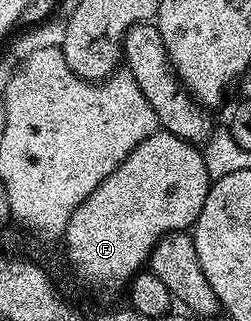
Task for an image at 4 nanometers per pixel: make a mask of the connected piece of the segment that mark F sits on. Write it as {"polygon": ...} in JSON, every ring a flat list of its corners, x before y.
{"polygon":[[156,130,130,152,126,161,114,169,114,173,100,182,98,189,94,189,94,193,90,193,90,197,86,197,78,209,74,209,62,236,69,265,76,270,82,282,100,291,127,288,141,274,158,240,175,231,188,231,196,226,198,213,202,213,202,205,206,205,209,186,203,150,170,131]]}

